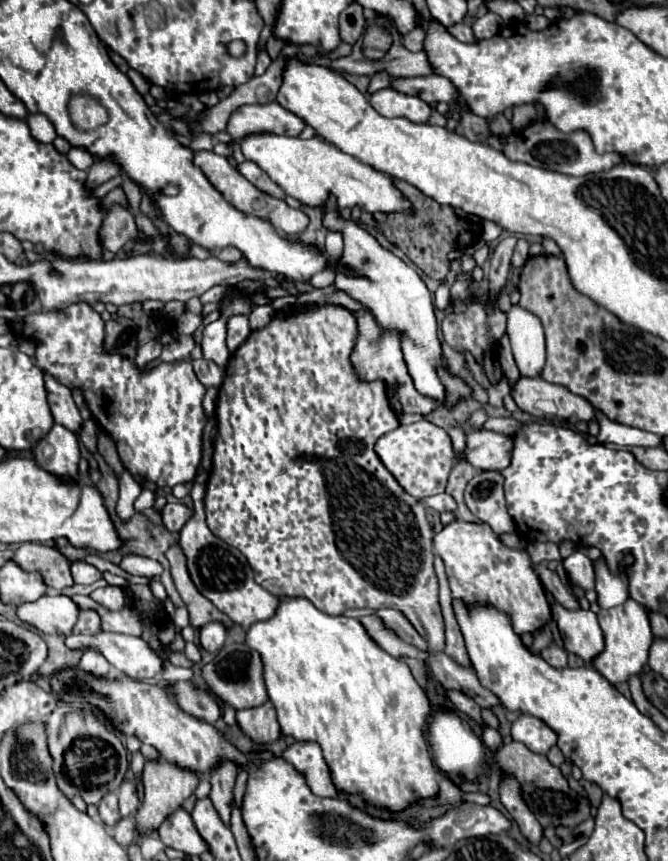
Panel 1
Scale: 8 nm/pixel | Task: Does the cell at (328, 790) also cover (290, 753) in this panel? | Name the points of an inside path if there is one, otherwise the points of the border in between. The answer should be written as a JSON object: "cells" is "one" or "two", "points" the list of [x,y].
{"cells":"one","points":[[311,769]]}

